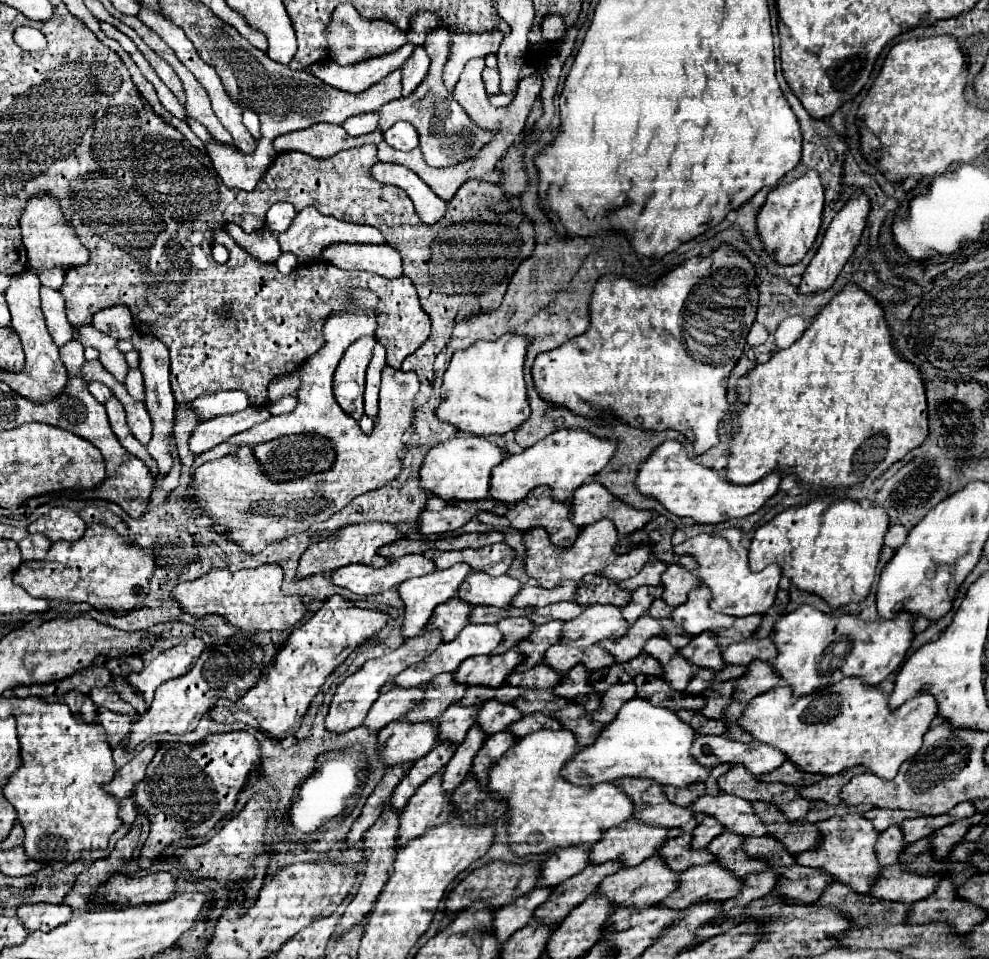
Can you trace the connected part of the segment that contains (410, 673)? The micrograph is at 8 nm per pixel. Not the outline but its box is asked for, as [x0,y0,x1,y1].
[395,624,503,688]

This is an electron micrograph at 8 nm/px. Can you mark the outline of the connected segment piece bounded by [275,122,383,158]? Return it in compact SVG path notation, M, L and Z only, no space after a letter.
M319 122L317 126L309 126L307 130L289 132L275 138L275 150L279 154L289 150L299 150L315 158L329 158L339 150L355 148L361 144L379 144L379 142L383 142L383 134L379 130L371 134L363 134L359 138L351 138L341 126Z

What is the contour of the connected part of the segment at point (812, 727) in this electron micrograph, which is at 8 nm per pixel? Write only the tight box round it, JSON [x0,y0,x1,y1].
[739,676,939,780]

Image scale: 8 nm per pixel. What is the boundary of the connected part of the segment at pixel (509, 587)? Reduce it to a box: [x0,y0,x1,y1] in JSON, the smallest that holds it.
[457,572,521,608]

